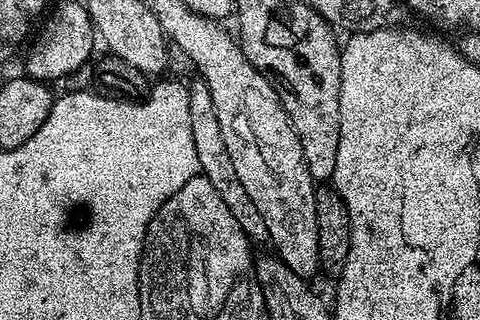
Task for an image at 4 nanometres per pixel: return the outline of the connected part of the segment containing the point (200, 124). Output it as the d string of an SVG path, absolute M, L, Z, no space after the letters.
M200 79L188 82L187 88L191 107L191 135L195 139L195 155L200 176L206 177L211 183L211 187L215 187L215 192L223 198L223 203L227 203L231 215L235 215L239 227L245 230L250 238L264 238L266 231L263 219L259 215L255 203L251 203L251 195L247 195L243 183L239 183L239 174L231 163L231 155L227 155L227 143L223 143L223 131L219 128L219 115L215 113L215 103L211 99L211 91Z

